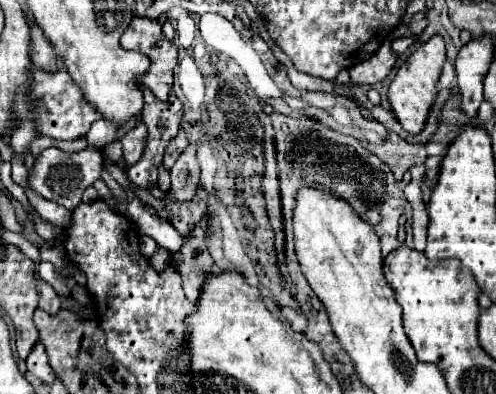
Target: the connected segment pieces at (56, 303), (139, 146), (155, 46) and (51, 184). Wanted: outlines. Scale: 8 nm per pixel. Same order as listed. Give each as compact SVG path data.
M38 279L38 297L40 297L40 309L44 309L50 315L56 315L60 309L60 295L54 291L54 287L42 279Z
M139 123L131 129L121 140L123 146L123 158L126 165L134 165L142 156L142 151L146 147L146 139L148 136L147 127L144 123Z
M134 17L128 29L122 33L120 45L150 57L152 63L148 75L144 75L144 87L148 87L160 101L166 101L172 89L172 73L178 65L178 53L176 45L162 35L160 23Z
M52 147L40 153L40 163L36 163L36 171L32 171L32 179L28 179L28 183L40 197L74 211L82 203L84 189L94 185L94 181L102 179L102 171L104 171L104 165L100 161L100 153L90 147L73 153Z

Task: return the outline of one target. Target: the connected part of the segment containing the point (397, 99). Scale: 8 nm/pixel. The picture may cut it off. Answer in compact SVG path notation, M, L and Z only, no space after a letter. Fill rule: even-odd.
M432 35L426 43L422 43L408 59L406 65L402 65L394 77L394 81L390 83L388 89L388 101L392 111L396 113L398 123L408 131L408 133L420 133L422 125L426 121L426 115L434 103L436 97L436 83L442 71L442 63L446 57L446 49L444 49L444 39L440 35Z

